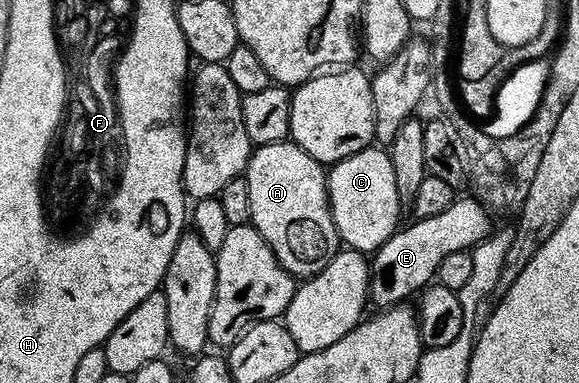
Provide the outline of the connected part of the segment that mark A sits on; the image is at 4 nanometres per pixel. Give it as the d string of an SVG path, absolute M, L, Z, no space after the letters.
M291 140L253 149L246 177L250 184L250 222L270 244L286 273L303 280L322 272L341 249L328 203L328 180L321 163Z

